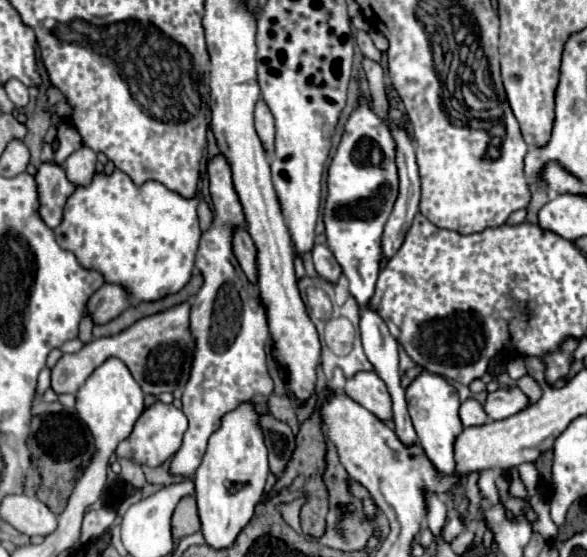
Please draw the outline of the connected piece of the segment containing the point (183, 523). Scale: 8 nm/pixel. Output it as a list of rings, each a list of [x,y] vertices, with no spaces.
[[[185,496],[179,500],[175,512],[173,512],[173,538],[181,540],[183,536],[199,532],[199,516],[197,516],[197,506],[195,506],[195,496]]]

